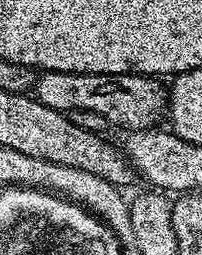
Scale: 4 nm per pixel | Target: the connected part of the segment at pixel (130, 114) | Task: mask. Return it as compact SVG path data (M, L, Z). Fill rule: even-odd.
M41 71L36 78L34 95L42 106L69 114L74 110L94 111L102 114L113 129L142 130L155 128L165 119L168 111L168 92L155 76L138 76L127 72L121 76L99 76L98 74L78 74L77 72Z

